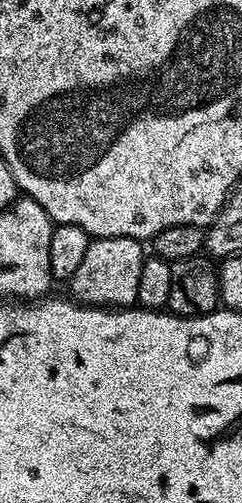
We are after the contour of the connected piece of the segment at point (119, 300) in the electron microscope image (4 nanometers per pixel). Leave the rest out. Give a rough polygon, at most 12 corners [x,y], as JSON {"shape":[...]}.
{"shape":[[92,238],[70,294],[88,307],[132,306],[145,247]]}

